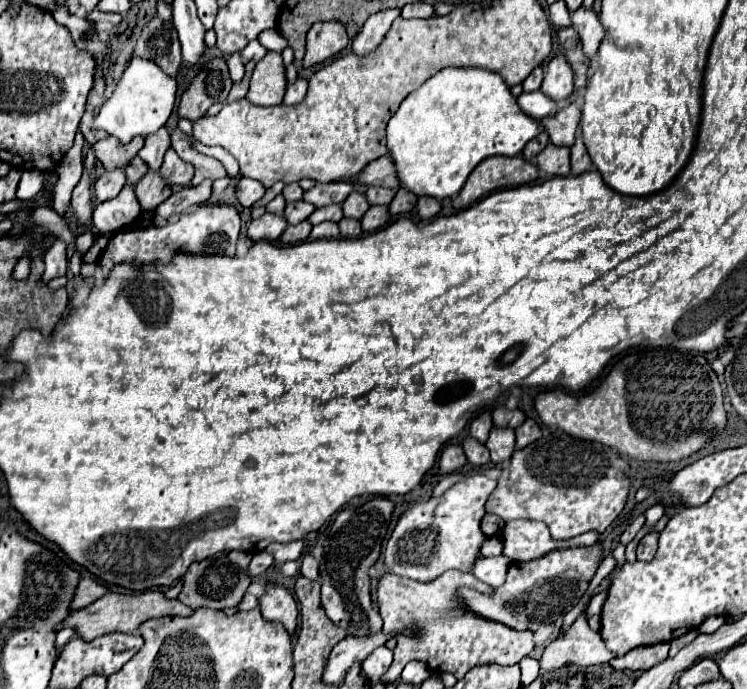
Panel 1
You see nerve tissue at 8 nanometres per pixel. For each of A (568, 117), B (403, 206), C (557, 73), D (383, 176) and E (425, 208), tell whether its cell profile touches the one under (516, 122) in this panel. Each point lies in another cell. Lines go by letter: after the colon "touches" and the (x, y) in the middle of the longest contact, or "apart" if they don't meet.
A: touches (543, 117)
B: touches (409, 190)
C: touches (547, 95)
D: touches (395, 169)
E: touches (430, 196)

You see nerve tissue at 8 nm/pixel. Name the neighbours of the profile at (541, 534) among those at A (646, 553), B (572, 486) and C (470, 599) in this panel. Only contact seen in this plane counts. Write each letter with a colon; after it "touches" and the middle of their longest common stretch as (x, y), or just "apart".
A: apart
B: touches (548, 528)
C: touches (554, 550)

